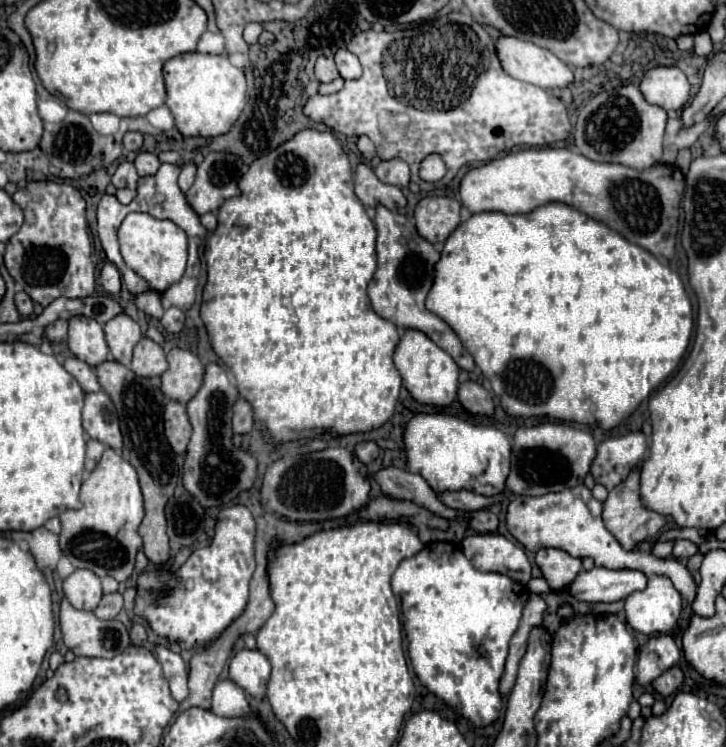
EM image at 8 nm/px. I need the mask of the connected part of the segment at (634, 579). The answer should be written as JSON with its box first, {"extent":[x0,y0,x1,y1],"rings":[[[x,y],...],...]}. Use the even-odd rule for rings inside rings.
{"extent":[564,567,648,603],"rings":[[[594,567],[578,573],[578,577],[564,589],[578,601],[588,603],[614,603],[626,599],[634,591],[646,589],[648,577],[632,569],[606,569]]]}

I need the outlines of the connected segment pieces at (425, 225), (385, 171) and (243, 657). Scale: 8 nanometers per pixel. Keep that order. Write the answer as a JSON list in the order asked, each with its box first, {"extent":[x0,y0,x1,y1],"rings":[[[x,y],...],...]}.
[{"extent":[414,197,460,243],"rings":[[[424,197],[414,211],[418,233],[430,243],[444,243],[460,225],[460,207],[452,197]]]},{"extent":[376,159,410,189],"rings":[[[392,159],[392,161],[382,161],[376,169],[376,177],[382,183],[406,189],[410,183],[410,169],[402,159]]]},{"extent":[230,649,270,697],"rings":[[[240,649],[230,661],[230,679],[254,697],[264,697],[270,677],[270,661],[258,649]]]}]

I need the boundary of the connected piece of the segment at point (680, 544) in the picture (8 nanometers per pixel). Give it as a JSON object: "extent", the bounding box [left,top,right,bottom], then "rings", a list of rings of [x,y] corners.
{"extent":[672,541,698,559],"rings":[[[676,541],[674,543],[674,549],[672,549],[672,555],[676,559],[686,559],[690,555],[694,555],[698,551],[698,545],[692,543],[692,541]]]}

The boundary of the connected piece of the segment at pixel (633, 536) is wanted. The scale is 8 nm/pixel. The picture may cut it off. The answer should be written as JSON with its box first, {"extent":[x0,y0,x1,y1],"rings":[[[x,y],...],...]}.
{"extent":[602,469,672,549],"rings":[[[632,469],[630,477],[626,477],[626,481],[622,481],[622,485],[618,485],[610,491],[608,499],[604,501],[602,517],[604,517],[608,531],[620,541],[620,545],[624,549],[634,549],[636,543],[640,543],[648,537],[654,537],[664,525],[668,525],[672,521],[672,517],[660,515],[644,505],[644,501],[640,497],[640,469]]]}

